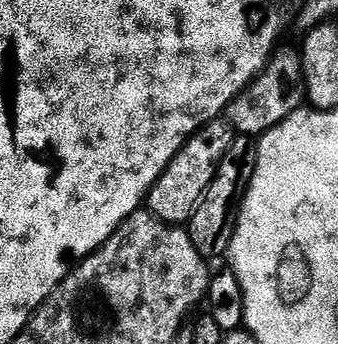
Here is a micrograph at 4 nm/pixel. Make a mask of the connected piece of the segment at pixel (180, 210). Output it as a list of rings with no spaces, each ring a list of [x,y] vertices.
[[[221,117],[210,121],[205,127],[199,127],[191,137],[178,149],[178,153],[166,165],[166,169],[158,177],[158,181],[148,191],[146,207],[153,211],[155,218],[169,225],[187,224],[188,218],[202,201],[206,189],[210,189],[210,181],[218,173],[218,165],[222,165],[222,157],[230,149],[234,132],[227,118]]]

